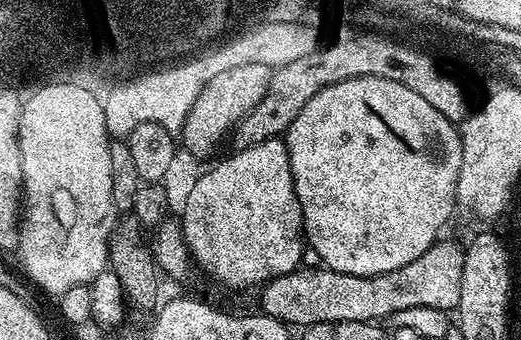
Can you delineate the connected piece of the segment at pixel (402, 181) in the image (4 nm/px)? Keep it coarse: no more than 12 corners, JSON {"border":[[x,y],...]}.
{"border":[[358,76],[286,130],[306,243],[409,266],[456,211],[463,138]]}

